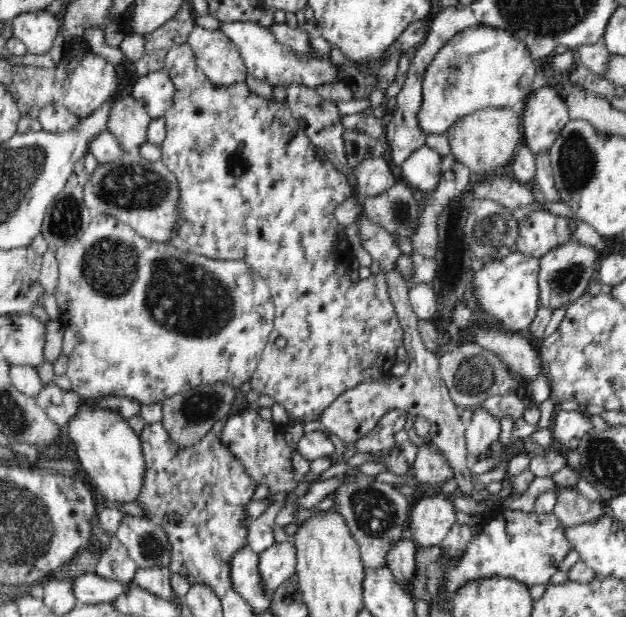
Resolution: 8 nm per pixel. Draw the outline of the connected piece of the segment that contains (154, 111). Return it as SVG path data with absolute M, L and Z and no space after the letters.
M163 68L138 77L131 94L137 102L142 103L151 119L156 120L163 117L172 106L175 85Z

